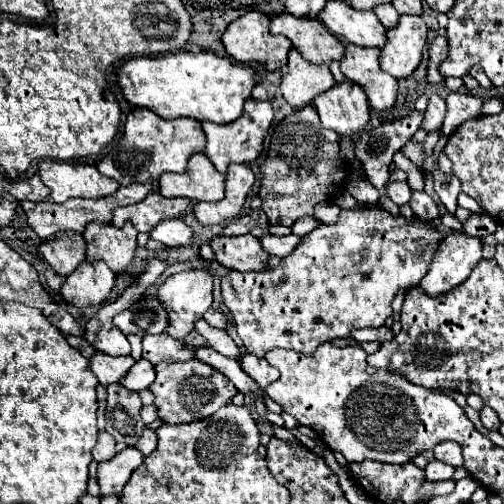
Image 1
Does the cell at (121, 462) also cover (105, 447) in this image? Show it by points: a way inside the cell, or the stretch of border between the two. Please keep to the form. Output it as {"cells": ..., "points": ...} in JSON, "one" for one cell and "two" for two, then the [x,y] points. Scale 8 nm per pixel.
{"cells":"two","points":[[98,463],[110,460],[111,458],[113,458],[113,456],[115,456],[115,454],[117,454],[118,451]]}

